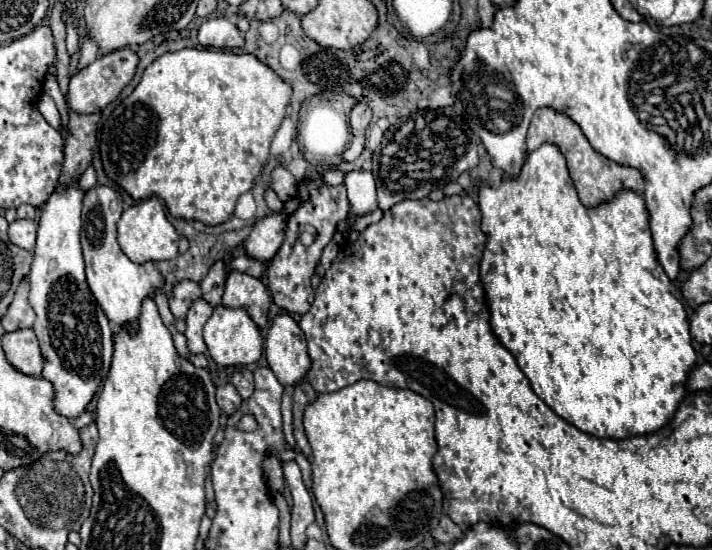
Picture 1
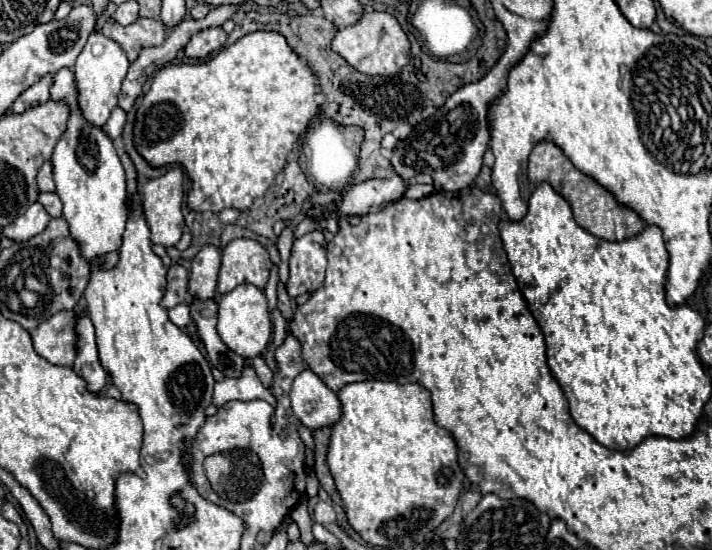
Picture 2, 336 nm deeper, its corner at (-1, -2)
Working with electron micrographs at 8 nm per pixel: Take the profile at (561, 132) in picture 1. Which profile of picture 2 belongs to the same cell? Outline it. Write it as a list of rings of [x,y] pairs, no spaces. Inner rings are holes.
[[[539,141],[533,147],[533,151],[529,155],[529,181],[533,185],[539,185],[543,181],[551,183],[553,189],[557,193],[561,193],[571,203],[575,221],[583,229],[593,233],[595,237],[601,237],[601,239],[607,239],[607,241],[621,241],[621,239],[627,239],[627,237],[633,237],[633,235],[641,233],[641,229],[645,227],[645,223],[641,221],[637,211],[633,211],[631,207],[619,203],[595,179],[591,179],[589,175],[581,173],[553,141]]]

